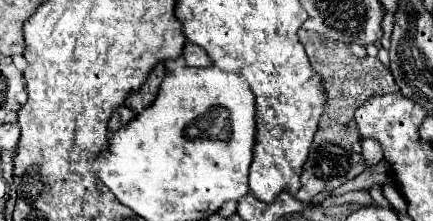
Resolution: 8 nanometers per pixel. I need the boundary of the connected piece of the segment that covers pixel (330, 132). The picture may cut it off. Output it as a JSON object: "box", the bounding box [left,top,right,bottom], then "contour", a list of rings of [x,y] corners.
{"box":[294,30,396,202],"contour":[[[298,30],[300,42],[306,48],[306,54],[312,62],[312,68],[318,70],[324,78],[324,88],[328,92],[326,112],[318,124],[314,134],[314,142],[310,146],[310,156],[302,170],[302,188],[294,196],[296,200],[308,202],[316,194],[324,190],[336,190],[344,182],[356,178],[364,172],[364,158],[352,150],[352,144],[358,142],[358,126],[354,120],[354,112],[362,106],[370,96],[394,92],[396,82],[392,78],[390,68],[386,68],[378,58],[358,58],[352,54],[348,42],[330,42],[330,38],[322,38],[322,34],[314,34],[312,30]]]}

